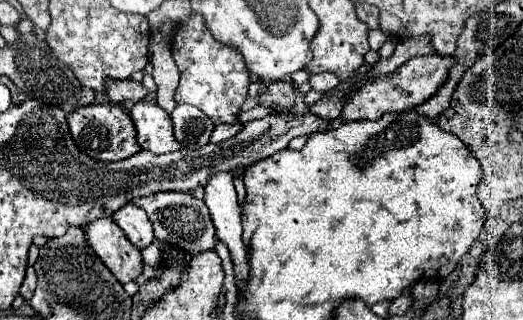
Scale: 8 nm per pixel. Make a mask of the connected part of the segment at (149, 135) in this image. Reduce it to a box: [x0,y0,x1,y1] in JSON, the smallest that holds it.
[130,102,180,154]

